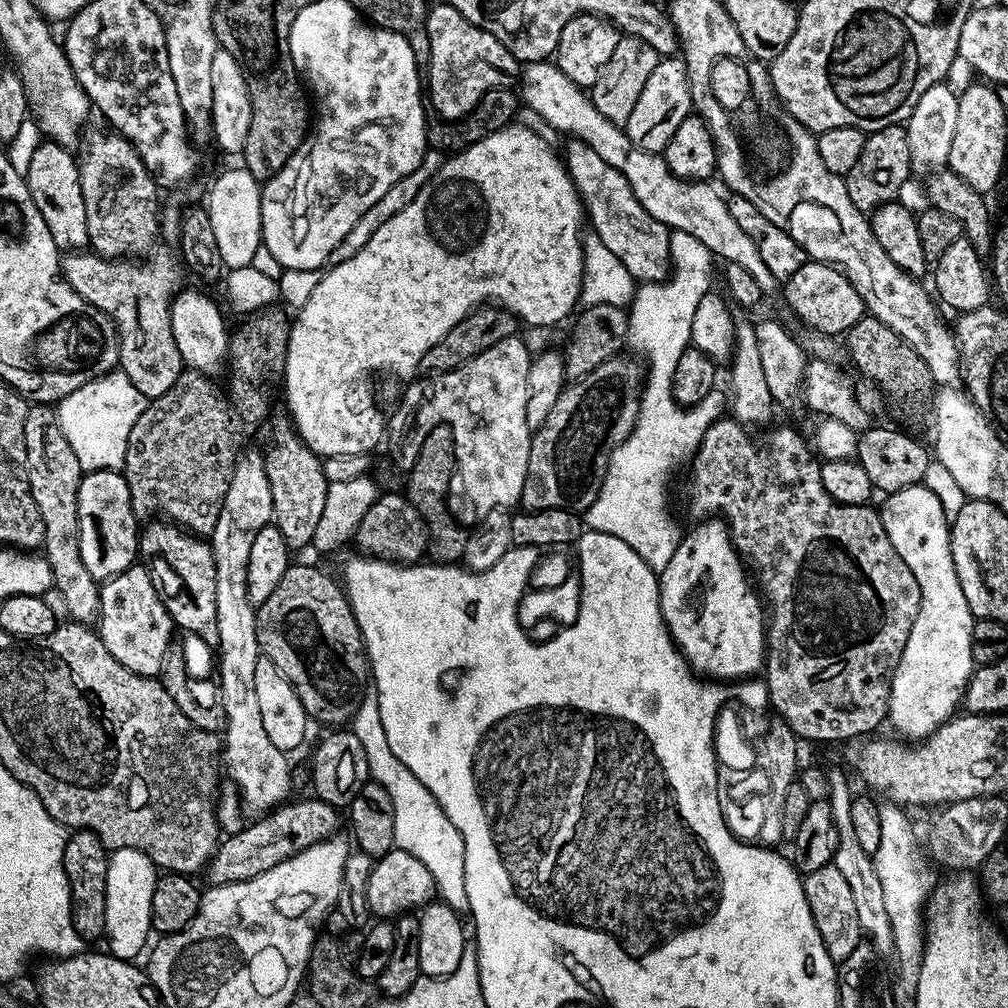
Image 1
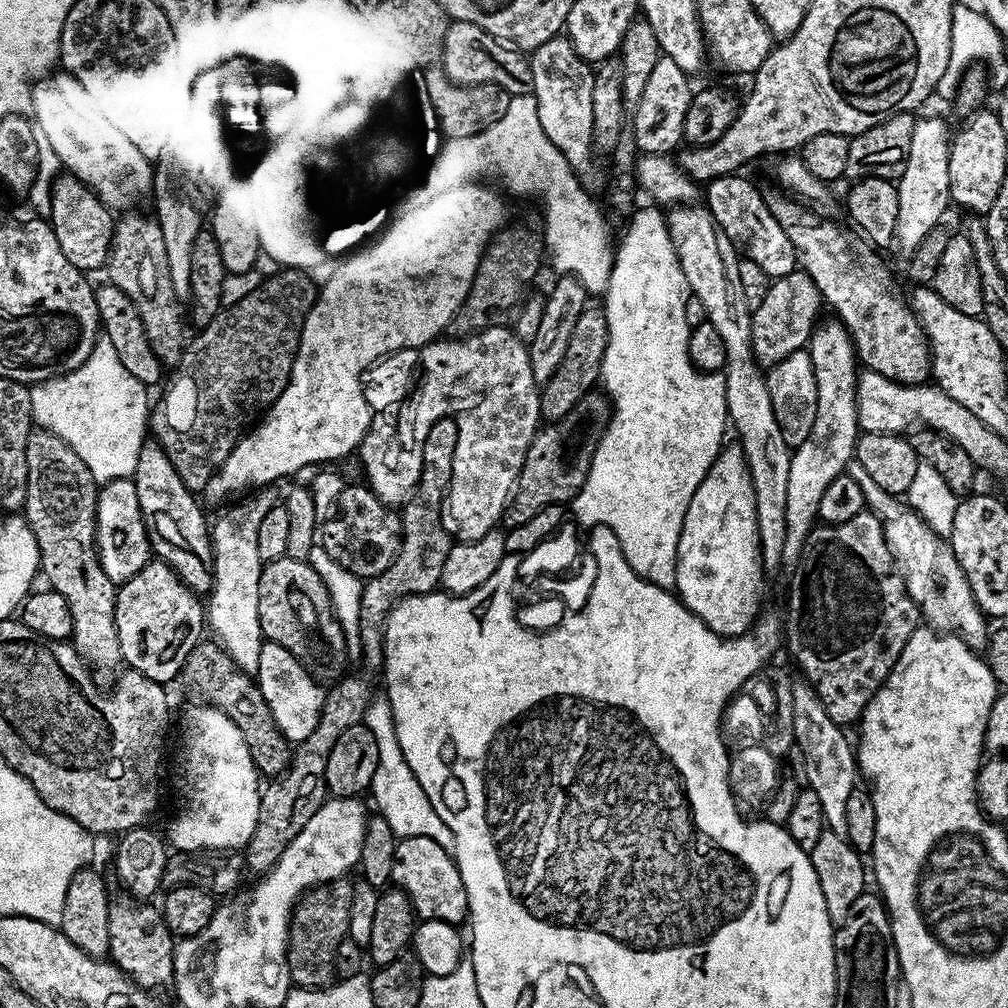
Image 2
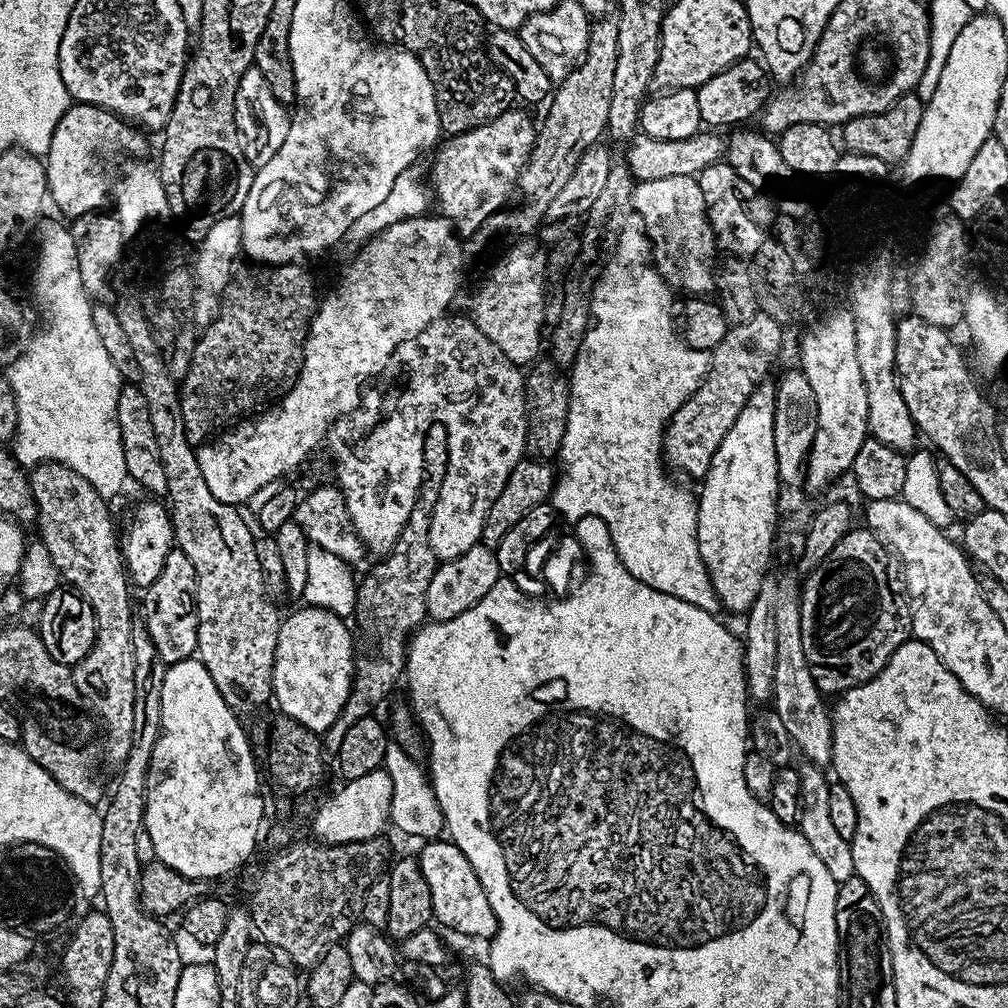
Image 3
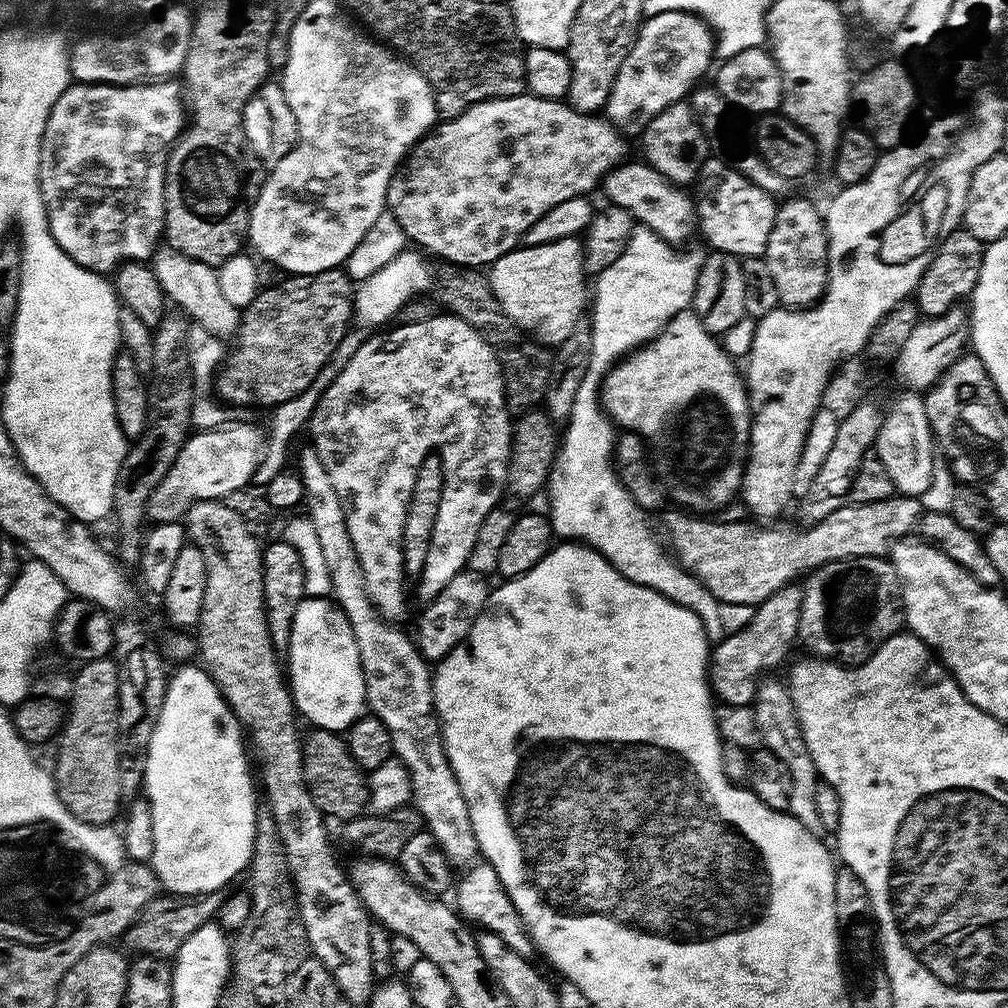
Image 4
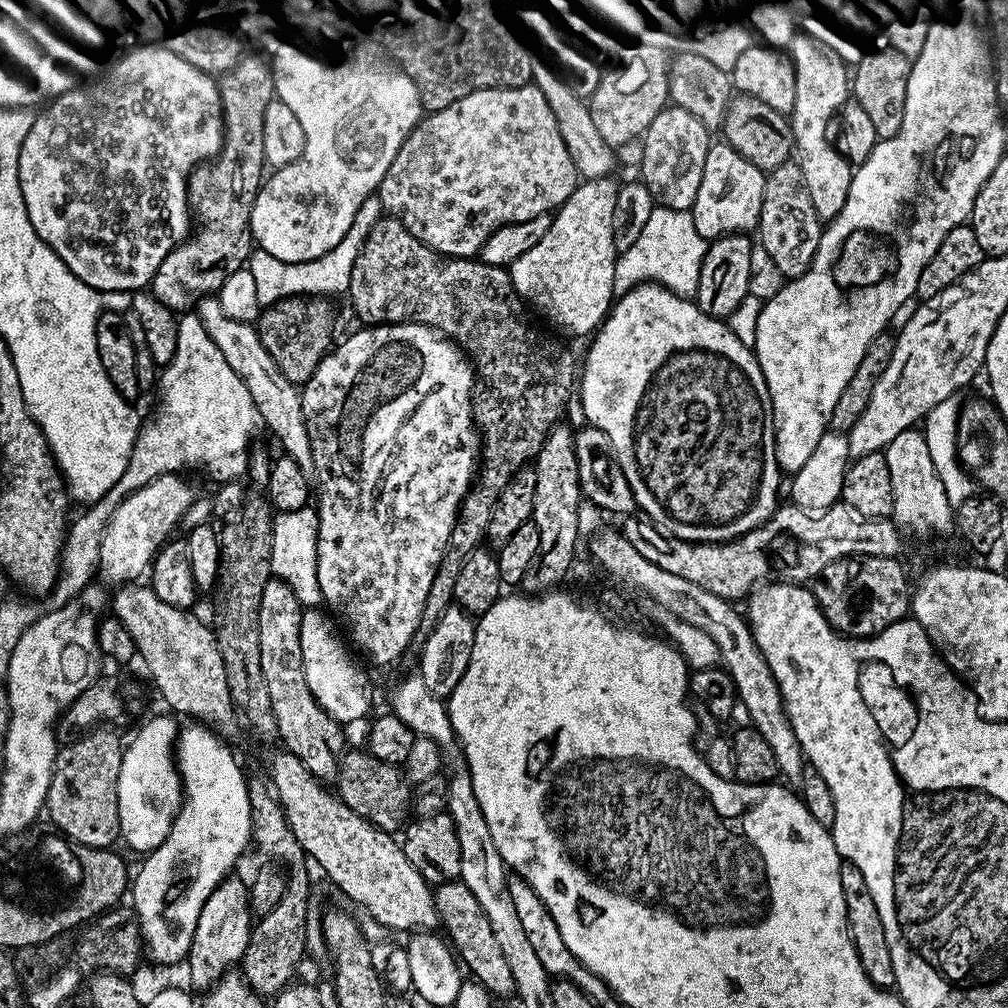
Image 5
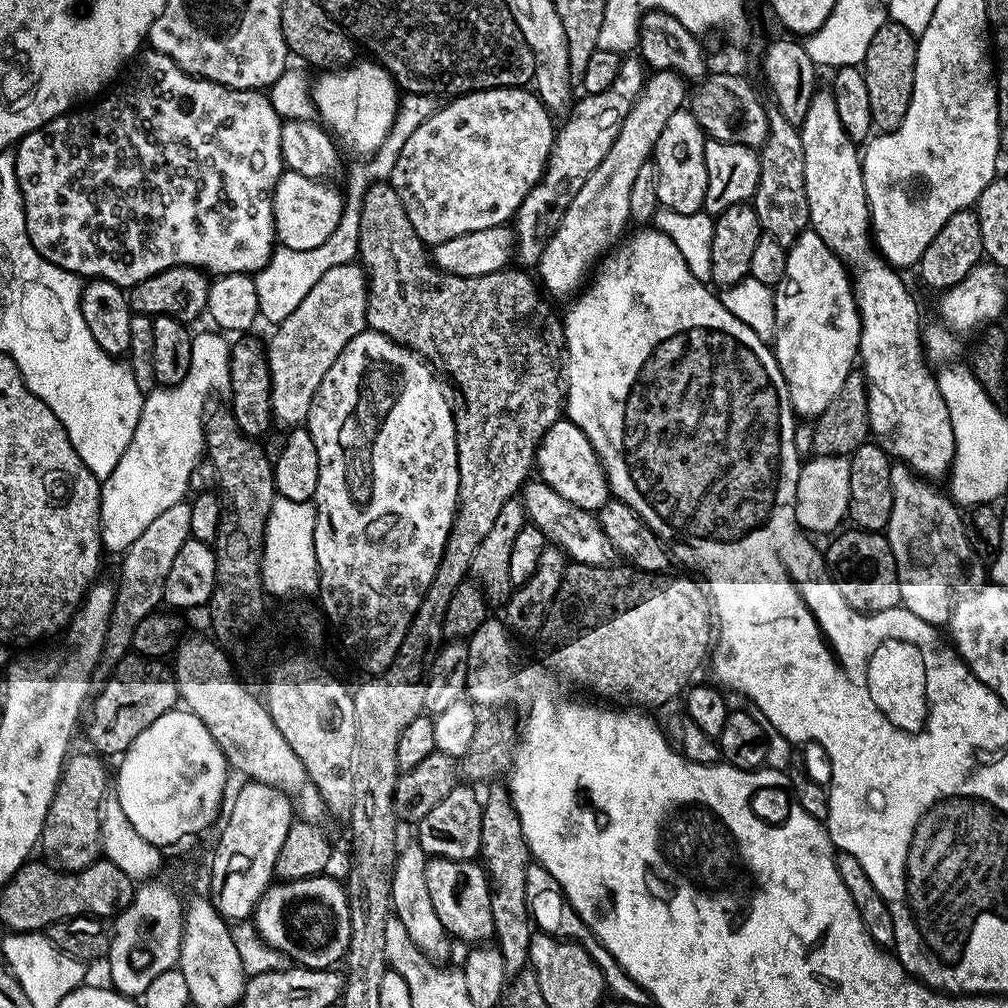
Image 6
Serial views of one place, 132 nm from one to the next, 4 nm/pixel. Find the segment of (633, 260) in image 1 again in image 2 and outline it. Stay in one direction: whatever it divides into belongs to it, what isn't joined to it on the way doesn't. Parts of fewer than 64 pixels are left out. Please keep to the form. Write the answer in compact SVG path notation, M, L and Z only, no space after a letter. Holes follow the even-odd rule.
M564 34L550 38L548 42L542 42L542 46L531 49L530 63L534 74L532 92L536 97L536 105L538 106L538 122L542 122L542 130L546 130L546 138L550 138L550 142L554 142L554 146L558 146L558 150L566 158L568 165L580 177L581 186L593 194L599 193L599 188L606 184L606 178L604 182L603 170L592 165L592 156L594 157L592 142L594 78L596 77L593 65L576 53L571 40Z

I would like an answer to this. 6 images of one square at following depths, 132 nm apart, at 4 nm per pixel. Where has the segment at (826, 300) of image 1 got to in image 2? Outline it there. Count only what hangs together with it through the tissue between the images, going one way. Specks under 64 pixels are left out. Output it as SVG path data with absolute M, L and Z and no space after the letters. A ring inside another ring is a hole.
M802 270L775 277L766 290L762 306L752 312L752 356L761 369L775 366L782 358L801 351L809 343L821 319L822 297L818 286Z

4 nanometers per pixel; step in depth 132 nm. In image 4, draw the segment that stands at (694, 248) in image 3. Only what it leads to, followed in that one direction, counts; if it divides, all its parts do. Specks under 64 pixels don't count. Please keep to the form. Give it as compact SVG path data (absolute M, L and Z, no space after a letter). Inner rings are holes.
M621 162L615 168L608 171L602 181L602 192L608 195L607 203L616 205L629 212L633 221L637 225L646 225L650 230L656 232L662 239L673 246L680 246L684 239L697 227L696 222L696 205L693 197L688 196L683 187L674 185L668 181L662 174L658 174L658 170L654 170L647 162L639 162L640 164L628 164L629 162Z

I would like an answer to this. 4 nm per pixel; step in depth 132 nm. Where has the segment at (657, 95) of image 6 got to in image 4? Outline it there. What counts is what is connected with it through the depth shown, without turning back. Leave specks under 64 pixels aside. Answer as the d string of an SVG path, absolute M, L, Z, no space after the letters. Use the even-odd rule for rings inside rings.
M570 236L550 243L517 246L490 266L488 277L493 294L513 324L523 333L532 334L531 337L537 343L555 348L570 337L581 323L583 312L585 315L590 296L584 280L585 274L583 241L579 237Z

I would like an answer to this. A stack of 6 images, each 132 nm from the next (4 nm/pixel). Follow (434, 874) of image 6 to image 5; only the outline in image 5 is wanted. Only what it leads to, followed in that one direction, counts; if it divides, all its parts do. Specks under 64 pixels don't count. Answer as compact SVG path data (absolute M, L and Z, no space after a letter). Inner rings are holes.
M458 878L447 880L445 884L435 885L434 895L440 924L448 931L447 939L450 941L459 963L467 971L469 968L472 971L469 973L479 980L480 985L492 993L493 997L511 997L516 990L514 974L510 974L510 965L502 955L498 941L494 939L494 930L490 930L490 918L486 918L482 906L478 906L478 898L474 898L474 894L470 894L470 886L466 886Z

